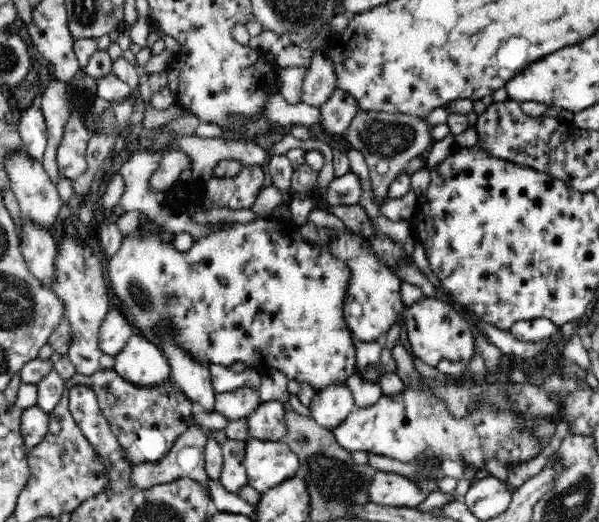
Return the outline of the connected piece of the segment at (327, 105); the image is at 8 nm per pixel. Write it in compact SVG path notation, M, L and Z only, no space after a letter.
M335 89L329 100L318 106L319 126L327 134L343 134L351 119L359 112L356 100L347 92Z

